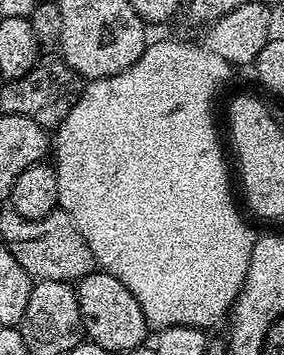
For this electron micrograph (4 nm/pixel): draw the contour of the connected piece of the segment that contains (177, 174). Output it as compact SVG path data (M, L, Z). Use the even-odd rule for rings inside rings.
M165 39L162 43L150 42L146 46L143 57L139 57L139 61L135 61L135 65L131 65L131 69L127 69L118 75L112 75L106 79L94 79L86 82L85 92L78 94L73 100L72 107L66 113L64 122L56 128L55 134L55 155L57 151L57 160L55 166L57 169L57 180L59 181L59 197L57 198L60 210L67 212L70 217L75 221L75 225L79 229L79 233L83 233L83 237L87 241L87 245L91 245L91 253L97 258L97 267L102 271L106 271L109 275L113 275L119 281L123 281L123 285L127 285L127 289L131 289L131 293L139 301L139 305L143 309L143 313L147 317L150 328L164 329L167 327L200 327L202 329L209 329L216 319L226 318L227 312L232 308L234 301L237 299L241 287L245 283L247 277L247 269L251 261L251 249L255 242L255 234L248 227L247 224L241 220L241 215L237 212L237 207L233 204L233 195L229 192L229 171L225 168L225 155L221 152L221 143L217 140L217 123L213 120L213 98L217 95L217 90L224 85L229 79L229 71L231 72L231 64L223 61L223 57L219 57L219 53L210 51L208 46L201 45L196 47L193 43L172 43L171 40Z

